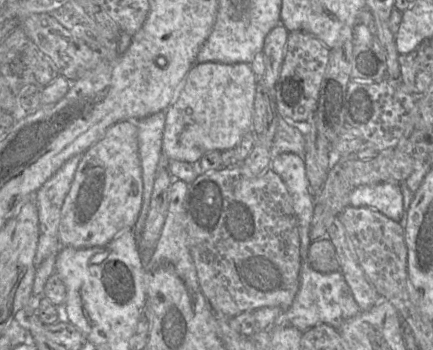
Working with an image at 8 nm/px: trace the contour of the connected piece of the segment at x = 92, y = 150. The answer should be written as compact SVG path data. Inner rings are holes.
M121 120L109 126L82 156L64 199L58 239L60 247L101 247L121 232L133 229L142 205L143 182L137 124Z

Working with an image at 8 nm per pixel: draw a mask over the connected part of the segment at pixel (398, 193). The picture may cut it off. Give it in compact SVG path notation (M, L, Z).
M382 182L357 186L352 189L350 193L349 205L353 207L370 207L376 209L394 221L403 222L404 227L405 213L403 209L403 195L399 183L400 182Z

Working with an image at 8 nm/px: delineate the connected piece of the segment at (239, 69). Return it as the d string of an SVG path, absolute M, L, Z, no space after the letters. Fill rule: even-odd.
M195 63L181 82L175 99L166 109L162 156L168 161L179 160L197 164L208 152L235 148L244 133L252 129L256 85L257 76L248 63Z

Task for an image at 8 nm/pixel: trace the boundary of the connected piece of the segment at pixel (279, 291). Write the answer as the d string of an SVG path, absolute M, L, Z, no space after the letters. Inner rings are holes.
M241 164L232 167L221 167L220 169L208 172L200 172L195 180L188 184L184 202L184 213L187 245L196 268L199 285L202 294L216 314L232 318L241 312L254 311L260 307L277 306L282 310L287 310L291 306L299 289L301 267L298 222L293 208L292 197L281 177L272 168L256 177L248 177L244 173Z

